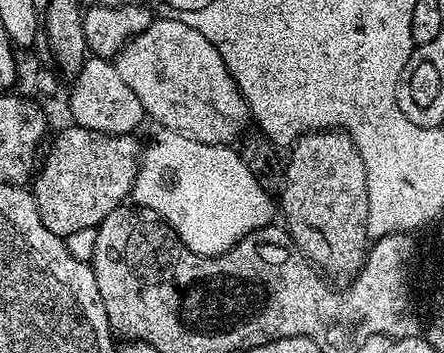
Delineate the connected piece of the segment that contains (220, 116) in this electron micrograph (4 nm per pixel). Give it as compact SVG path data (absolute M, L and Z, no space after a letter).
M175 16L157 17L138 36L130 39L115 59L118 76L138 96L145 115L153 118L165 131L181 134L190 140L198 140L202 144L226 146L235 143L240 133L250 126L250 111L244 93L236 83L236 77L228 71L218 48L202 32L190 28L190 24L182 24Z

